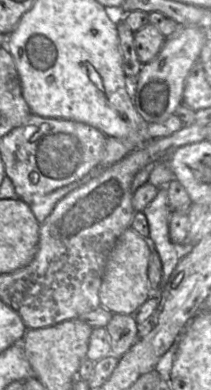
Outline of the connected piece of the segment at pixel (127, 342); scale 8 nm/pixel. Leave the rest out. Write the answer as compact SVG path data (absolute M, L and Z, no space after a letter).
M113 314L106 330L111 354L120 359L135 343L138 324L132 315Z

